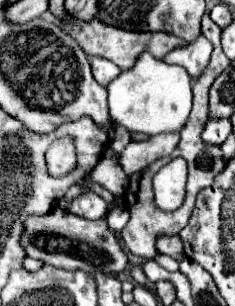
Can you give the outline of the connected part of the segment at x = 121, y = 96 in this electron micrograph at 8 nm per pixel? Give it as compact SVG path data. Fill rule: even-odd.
M144 52L134 68L122 72L108 84L108 104L114 124L128 128L128 132L144 132L148 136L180 132L188 120L192 108L192 84L184 68L156 60L152 54Z

